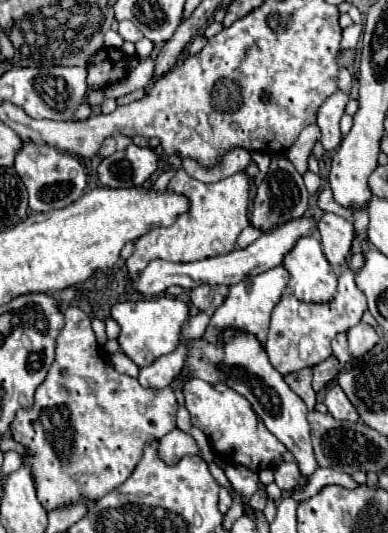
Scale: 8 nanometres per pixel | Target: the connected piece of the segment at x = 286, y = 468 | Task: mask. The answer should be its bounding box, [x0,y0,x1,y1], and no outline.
[273,463,303,491]

